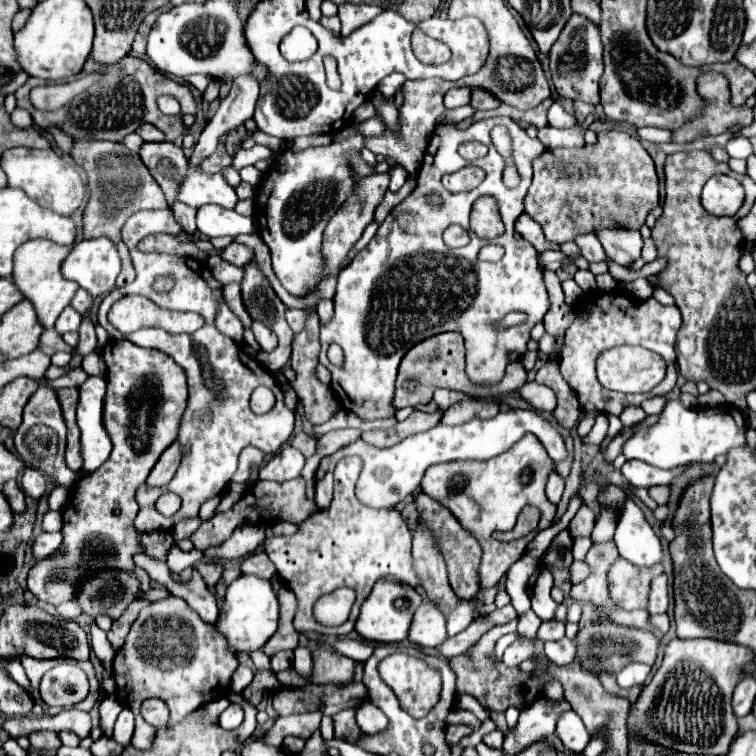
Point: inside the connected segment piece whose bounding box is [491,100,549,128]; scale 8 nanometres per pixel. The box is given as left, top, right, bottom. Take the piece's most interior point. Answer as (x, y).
(537, 116)

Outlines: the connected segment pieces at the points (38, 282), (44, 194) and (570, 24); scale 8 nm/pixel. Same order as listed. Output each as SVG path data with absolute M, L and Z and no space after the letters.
M29 240L23 246L19 246L13 256L11 280L15 280L19 292L23 292L23 296L33 304L37 320L43 328L53 328L57 316L63 312L65 306L69 306L71 298L79 288L75 282L69 282L61 276L61 262L65 260L63 256L67 256L69 252L71 246L59 246L51 240Z
M11 148L1 156L1 168L7 174L7 182L13 188L21 188L31 200L39 206L53 210L61 216L71 216L83 202L85 186L75 166L65 162L59 154L49 150L31 150L31 148Z
M573 12L549 52L551 80L559 96L571 98L571 100L579 98L597 106L599 104L599 78L603 74L601 54L603 54L603 46L599 38L599 26L591 24L591 20L587 20L585 16L579 16Z

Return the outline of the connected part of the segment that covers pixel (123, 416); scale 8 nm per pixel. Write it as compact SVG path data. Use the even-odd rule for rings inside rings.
M109 340L101 354L107 364L103 426L111 436L113 450L105 464L75 480L69 490L61 528L63 554L51 554L49 558L39 560L27 576L27 588L39 600L53 604L75 600L79 584L97 570L135 570L133 556L143 552L139 534L133 526L139 512L135 492L165 448L175 442L179 420L187 404L185 372L165 352L141 348L129 340Z

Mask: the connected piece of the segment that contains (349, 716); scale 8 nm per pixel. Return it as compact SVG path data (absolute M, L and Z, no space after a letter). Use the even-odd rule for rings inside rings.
M347 708L333 716L335 738L343 742L357 744L361 740L361 728L355 724L355 708Z

